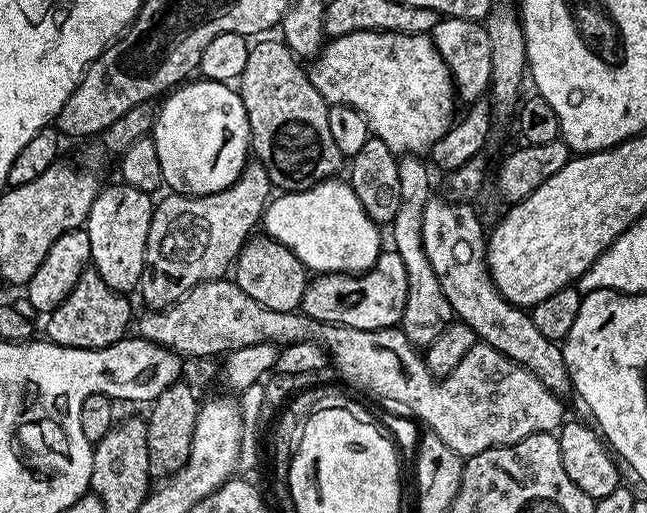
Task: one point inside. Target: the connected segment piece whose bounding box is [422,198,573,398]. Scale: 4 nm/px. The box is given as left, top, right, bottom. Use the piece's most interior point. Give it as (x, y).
(454, 240)

